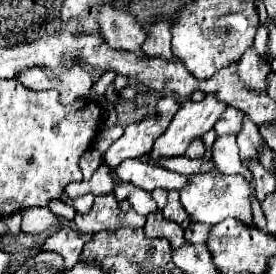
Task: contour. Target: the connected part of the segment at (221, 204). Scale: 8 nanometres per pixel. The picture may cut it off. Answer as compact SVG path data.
M208 172L208 174L194 174L188 178L188 184L180 190L180 202L186 208L192 222L202 224L218 224L226 218L238 218L246 222L246 226L256 226L252 216L252 200L250 200L250 184L240 174L222 174L222 172Z

